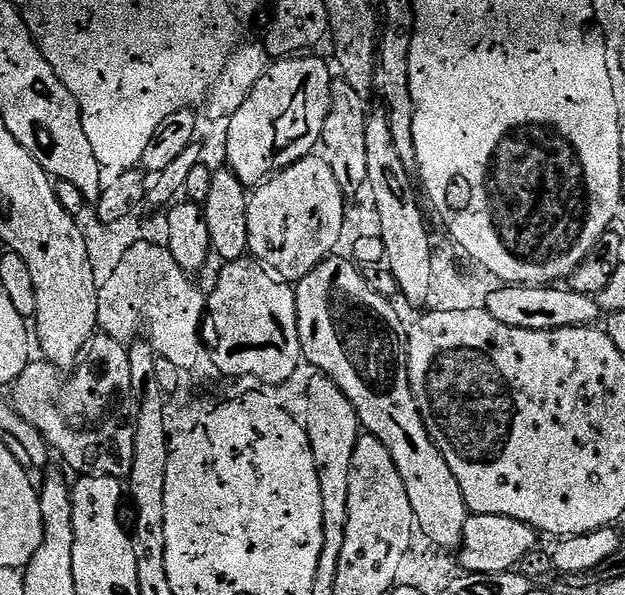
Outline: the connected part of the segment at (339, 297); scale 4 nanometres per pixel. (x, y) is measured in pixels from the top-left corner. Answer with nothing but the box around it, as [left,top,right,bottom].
[297,254,468,549]

